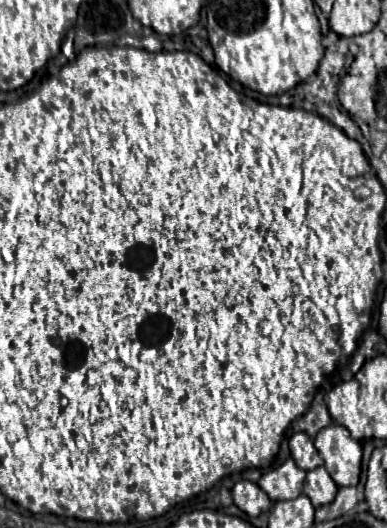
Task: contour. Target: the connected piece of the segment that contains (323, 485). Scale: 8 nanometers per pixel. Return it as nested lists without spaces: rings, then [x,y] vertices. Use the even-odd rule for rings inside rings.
[[[316,467],[306,475],[304,493],[310,497],[314,507],[322,507],[334,501],[338,493],[338,485],[334,483],[334,479],[328,475],[324,467]]]

